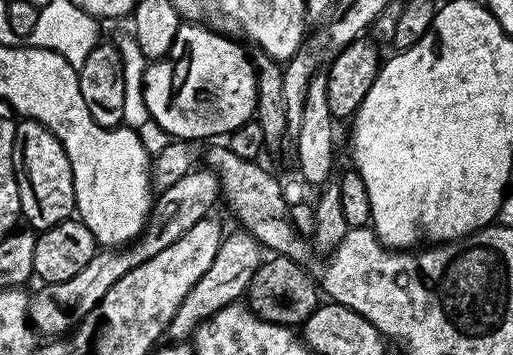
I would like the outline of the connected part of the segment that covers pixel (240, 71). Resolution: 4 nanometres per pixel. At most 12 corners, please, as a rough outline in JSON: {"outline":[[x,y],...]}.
{"outline":[[180,23],[148,63],[145,104],[177,140],[207,142],[259,107],[252,57]]}

